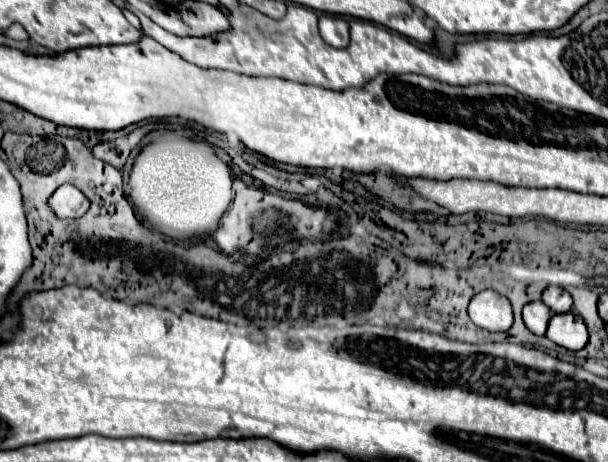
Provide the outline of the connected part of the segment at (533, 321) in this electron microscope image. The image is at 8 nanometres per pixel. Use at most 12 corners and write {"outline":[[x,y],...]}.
{"outline":[[542,300],[522,310],[526,328],[540,336],[546,332],[550,308]]}

